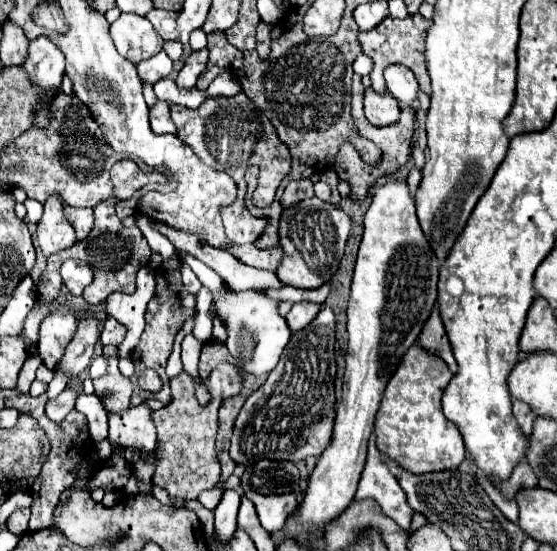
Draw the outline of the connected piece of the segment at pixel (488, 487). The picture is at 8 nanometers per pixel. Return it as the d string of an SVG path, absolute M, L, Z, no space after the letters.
M478 478L477 482L484 489L492 502L503 512L503 515L513 523L518 523L519 509L515 499L506 500L500 493L497 487L487 478Z

